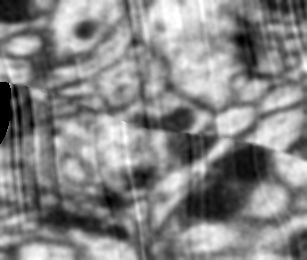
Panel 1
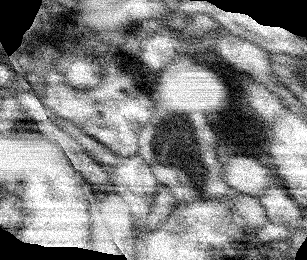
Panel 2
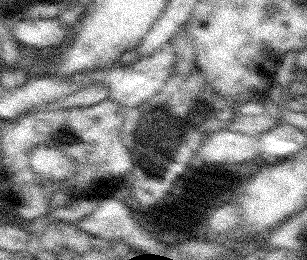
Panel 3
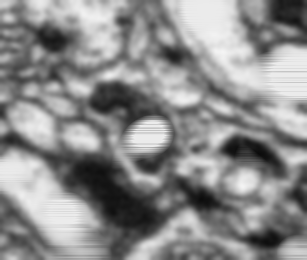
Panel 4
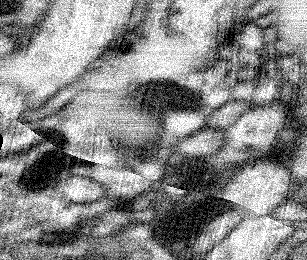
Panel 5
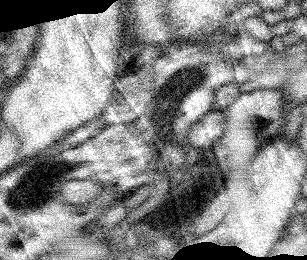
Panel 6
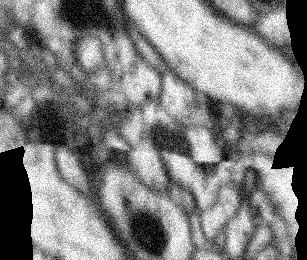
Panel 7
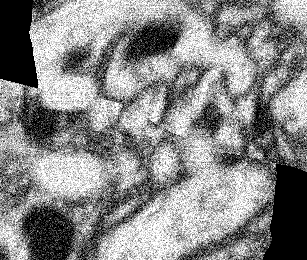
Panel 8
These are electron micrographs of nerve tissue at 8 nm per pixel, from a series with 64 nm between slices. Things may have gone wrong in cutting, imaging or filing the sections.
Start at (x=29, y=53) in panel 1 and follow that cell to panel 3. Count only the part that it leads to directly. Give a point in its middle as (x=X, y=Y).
(x=45, y=33)

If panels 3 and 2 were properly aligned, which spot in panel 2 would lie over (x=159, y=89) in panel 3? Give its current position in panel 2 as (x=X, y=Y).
(x=152, y=182)

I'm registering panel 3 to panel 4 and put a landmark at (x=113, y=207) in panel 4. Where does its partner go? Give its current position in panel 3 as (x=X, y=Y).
(x=186, y=215)

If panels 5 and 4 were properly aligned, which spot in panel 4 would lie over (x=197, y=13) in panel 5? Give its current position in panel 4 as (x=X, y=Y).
(x=96, y=14)

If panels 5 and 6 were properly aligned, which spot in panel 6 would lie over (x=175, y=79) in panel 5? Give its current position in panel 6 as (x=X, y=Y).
(x=186, y=66)

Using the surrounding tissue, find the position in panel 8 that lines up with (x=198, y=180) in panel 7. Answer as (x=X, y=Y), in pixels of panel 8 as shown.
(x=205, y=88)

